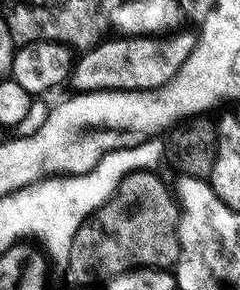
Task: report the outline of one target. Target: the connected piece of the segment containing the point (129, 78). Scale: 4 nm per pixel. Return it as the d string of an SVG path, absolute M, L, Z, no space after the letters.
M187 27L173 32L171 35L116 35L111 39L105 39L93 49L83 52L75 58L70 74L70 85L73 90L82 93L94 91L138 91L139 89L157 89L162 87L170 79L176 77L177 71L190 59L190 53L196 46L197 34L192 33Z

